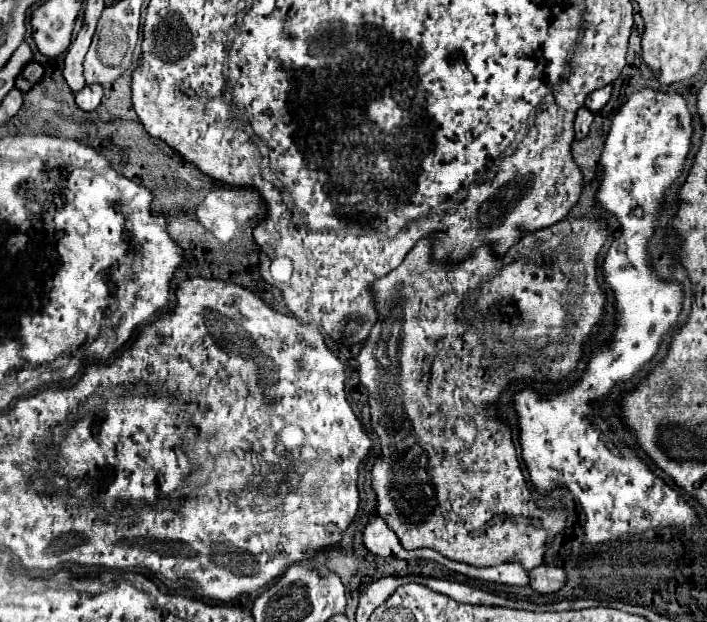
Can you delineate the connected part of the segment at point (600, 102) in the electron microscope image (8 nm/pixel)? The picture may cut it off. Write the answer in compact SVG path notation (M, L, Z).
M606 85L606 87L602 87L602 89L592 91L592 93L588 95L588 99L586 99L586 107L588 107L592 113L598 113L598 111L608 103L610 91L612 91L612 85Z

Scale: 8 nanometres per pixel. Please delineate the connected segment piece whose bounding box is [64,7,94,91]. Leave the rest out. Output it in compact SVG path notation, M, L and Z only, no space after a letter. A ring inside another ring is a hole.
M86 7L84 9L84 25L78 31L76 39L72 41L72 45L68 47L66 59L64 59L64 79L72 91L78 91L86 85L86 81L82 77L82 61L90 47L92 33L94 33L92 31L92 7Z

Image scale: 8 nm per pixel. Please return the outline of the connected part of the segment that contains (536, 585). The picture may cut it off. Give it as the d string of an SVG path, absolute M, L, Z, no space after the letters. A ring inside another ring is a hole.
M540 565L530 571L530 587L538 593L556 593L566 585L566 571L554 565Z

